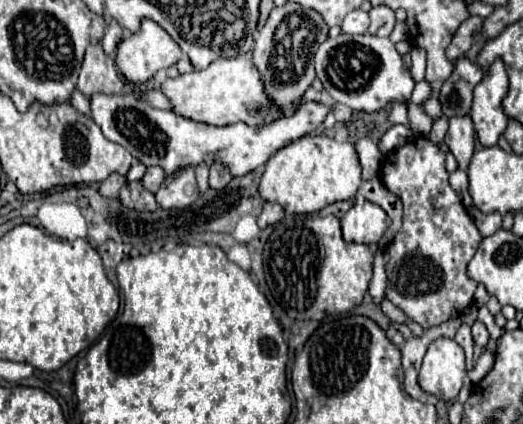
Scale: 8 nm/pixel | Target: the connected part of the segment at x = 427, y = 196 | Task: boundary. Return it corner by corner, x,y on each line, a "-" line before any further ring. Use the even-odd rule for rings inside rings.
416,138
404,144
400,150
386,156
382,166
382,182
388,186
390,192
398,194
404,204
402,230
396,234
396,238
384,252
388,274
386,298
394,306
398,306
410,320
418,322
422,328
430,328
454,316
460,316
472,304
478,286
476,282
472,282
472,278
468,278
466,266
472,260
472,254
476,254
476,246
480,246
482,234
468,216
460,196
448,184
444,152
428,138

